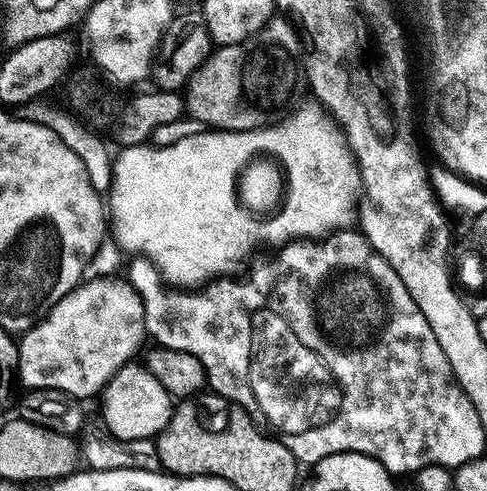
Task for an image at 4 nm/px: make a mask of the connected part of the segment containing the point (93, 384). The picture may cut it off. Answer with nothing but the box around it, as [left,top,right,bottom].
[17,277,149,397]

